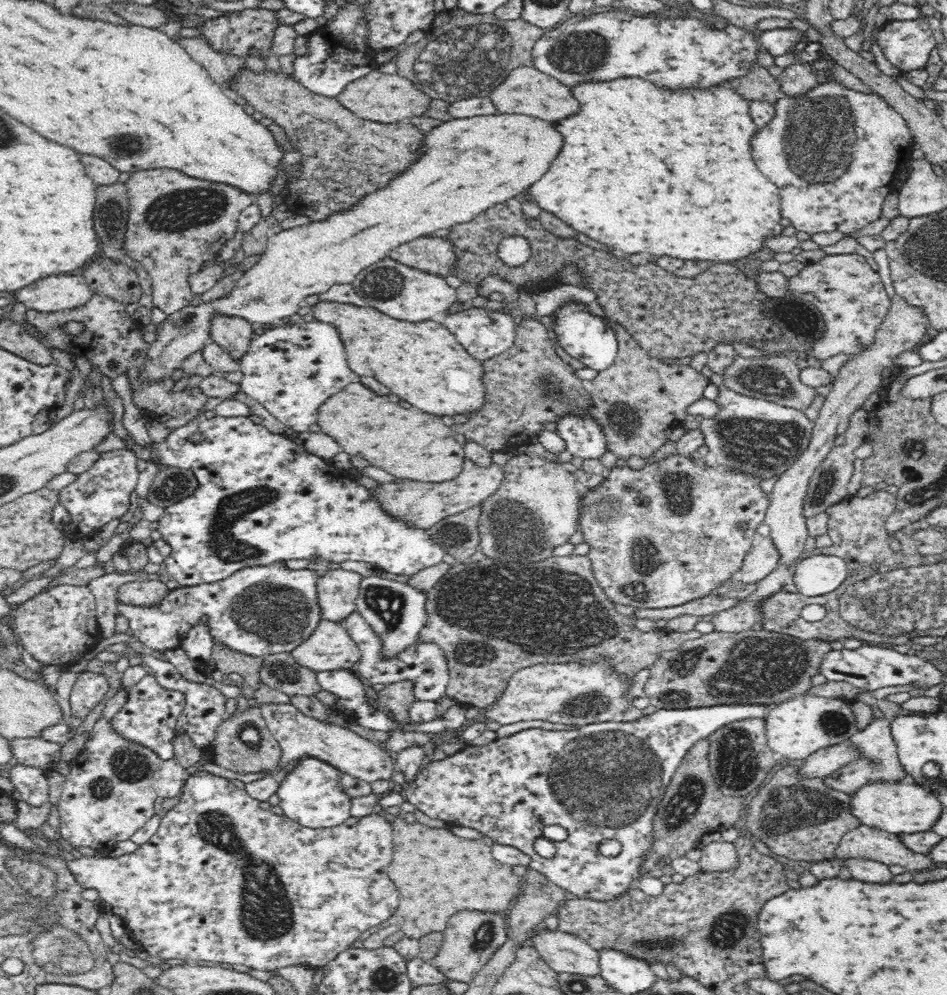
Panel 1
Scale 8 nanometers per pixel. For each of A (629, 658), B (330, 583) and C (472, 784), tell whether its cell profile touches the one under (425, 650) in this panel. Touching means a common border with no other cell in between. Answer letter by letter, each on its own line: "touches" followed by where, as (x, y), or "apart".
A: touches (445, 658)
B: touches (348, 614)
C: apart

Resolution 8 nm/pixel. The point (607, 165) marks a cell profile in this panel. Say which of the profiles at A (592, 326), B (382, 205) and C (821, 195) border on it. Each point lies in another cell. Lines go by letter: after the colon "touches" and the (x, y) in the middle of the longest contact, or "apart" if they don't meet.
A: apart
B: touches (553, 158)
C: touches (764, 173)

